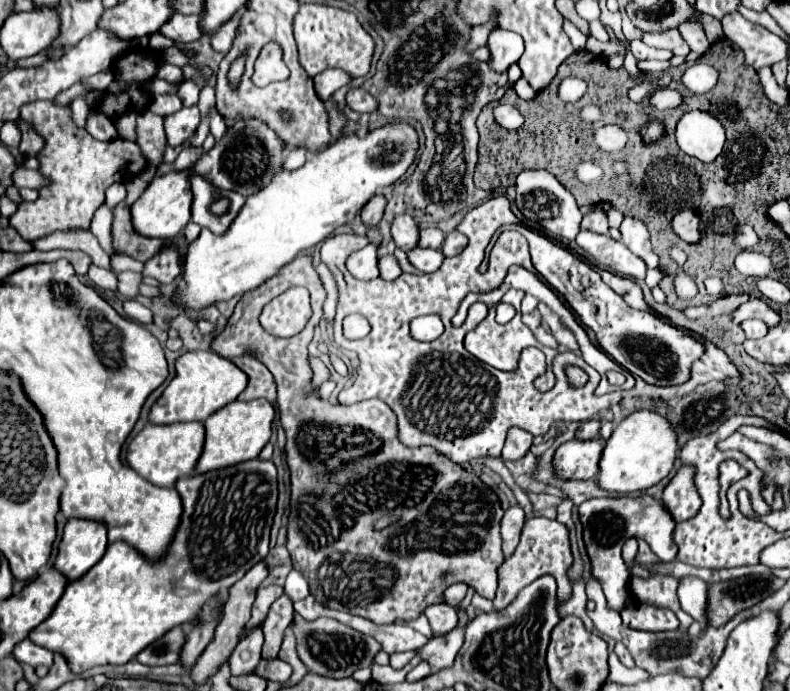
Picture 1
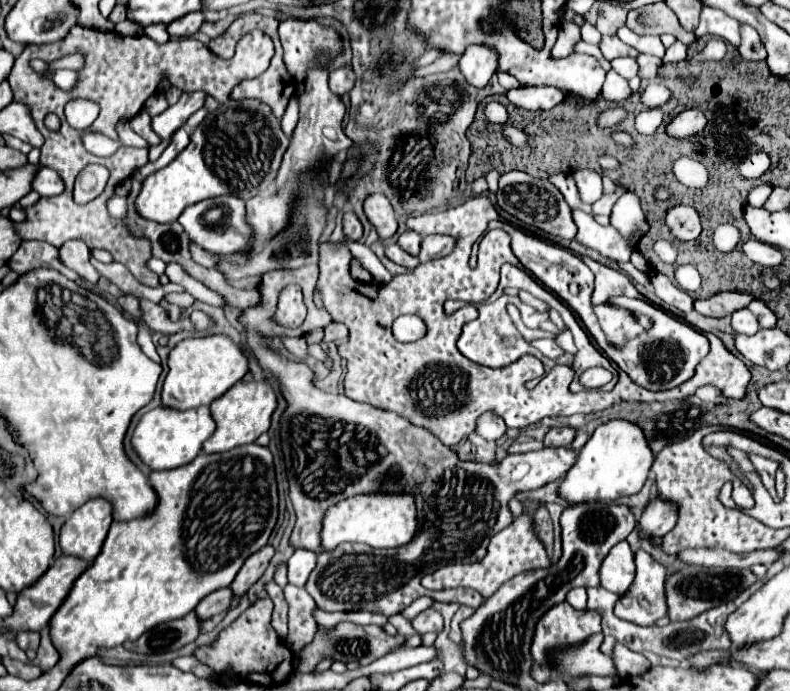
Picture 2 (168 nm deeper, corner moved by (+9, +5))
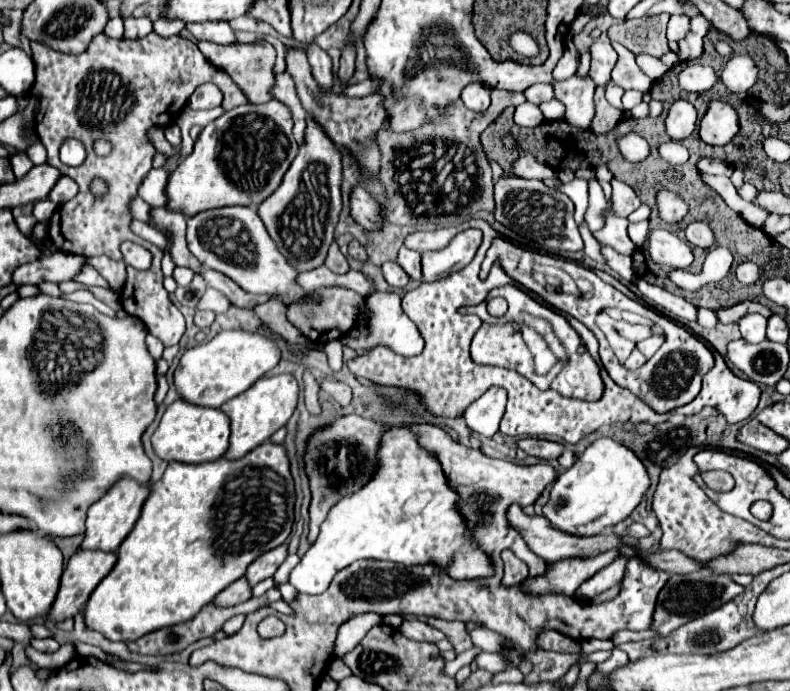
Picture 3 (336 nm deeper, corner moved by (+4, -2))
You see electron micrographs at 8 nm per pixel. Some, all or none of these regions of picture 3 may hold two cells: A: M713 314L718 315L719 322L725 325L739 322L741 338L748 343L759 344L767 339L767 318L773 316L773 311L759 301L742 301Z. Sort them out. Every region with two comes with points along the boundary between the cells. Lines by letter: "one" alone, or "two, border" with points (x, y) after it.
A: two, border (766, 319), (760, 313), (749, 312), (739, 321)

